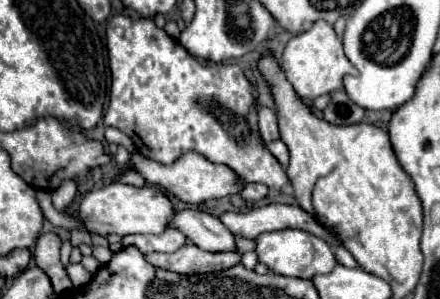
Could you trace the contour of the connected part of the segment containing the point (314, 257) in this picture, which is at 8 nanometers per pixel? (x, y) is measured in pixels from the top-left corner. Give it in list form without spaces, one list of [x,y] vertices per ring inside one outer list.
[[[283,229],[283,231],[273,231],[273,233],[263,233],[255,241],[257,241],[255,251],[259,255],[259,261],[265,263],[273,273],[279,273],[279,275],[311,279],[315,275],[331,273],[333,267],[337,265],[333,249],[323,239],[307,231],[301,231],[301,229]]]

